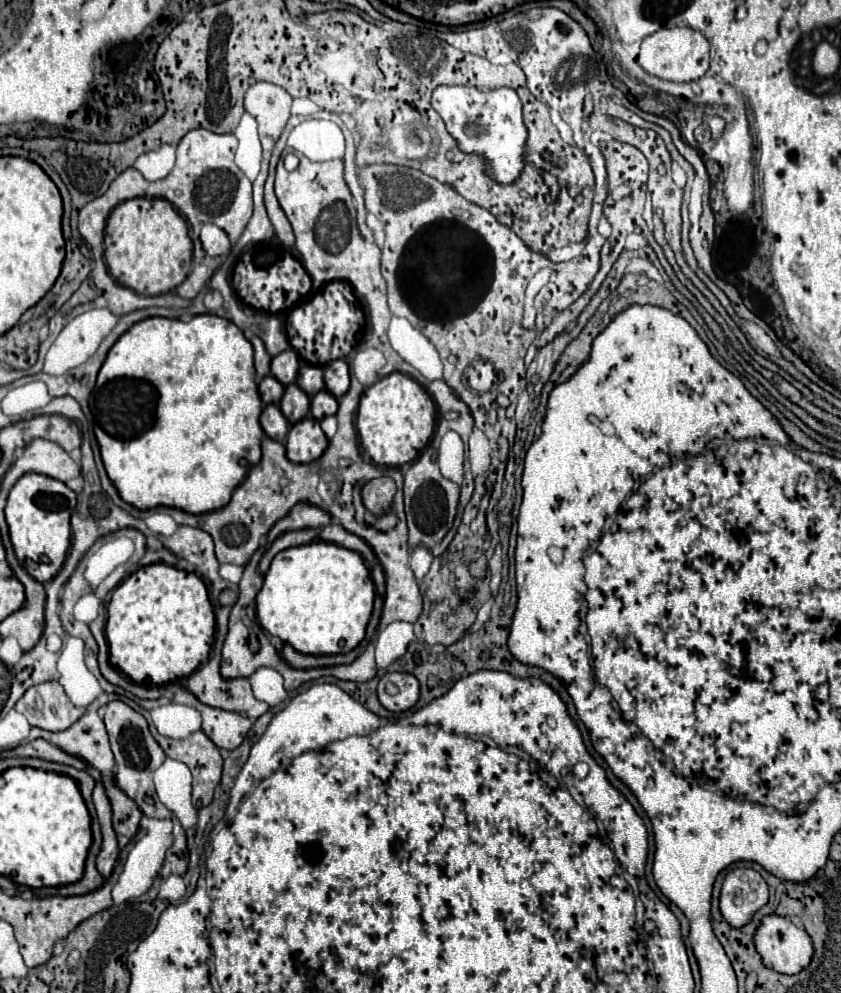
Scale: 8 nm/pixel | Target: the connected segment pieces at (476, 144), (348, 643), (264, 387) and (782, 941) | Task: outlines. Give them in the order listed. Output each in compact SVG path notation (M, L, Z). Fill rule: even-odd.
M441 85L433 91L431 105L443 117L461 151L481 153L489 161L487 171L497 183L513 183L519 177L519 171L523 169L527 127L523 123L521 101L513 89L503 87L495 91L479 91L463 85Z
M313 541L275 555L257 595L257 619L263 629L293 645L299 653L347 653L365 637L373 599L375 585L357 551L327 541ZM339 641L345 641L345 647Z
M267 375L261 383L259 383L259 393L261 393L261 399L263 403L275 403L279 405L279 399L283 397L283 385L273 377L273 375Z
M779 915L763 917L755 935L755 947L767 967L787 975L805 969L813 957L813 943L807 931Z

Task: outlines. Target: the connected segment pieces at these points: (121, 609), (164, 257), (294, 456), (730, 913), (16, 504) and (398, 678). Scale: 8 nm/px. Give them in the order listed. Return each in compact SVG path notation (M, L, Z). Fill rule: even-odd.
M153 563L153 565L147 565L147 567L139 567L137 571L133 571L131 575L127 575L119 585L117 589L113 591L111 595L111 601L109 601L109 607L107 607L107 627L105 627L105 635L107 635L107 641L109 641L109 651L111 651L111 663L115 667L119 667L129 679L133 679L135 683L143 683L147 677L149 677L149 685L167 685L171 681L177 681L177 679L183 679L187 675L191 675L203 661L207 661L209 657L209 651L211 651L211 645L213 645L213 639L215 639L215 613L213 613L213 607L211 607L211 601L209 601L209 595L207 595L207 587L203 583L201 577L197 577L195 573L187 573L183 569L175 569L171 565L165 565L165 563Z
M135 197L119 203L105 227L105 261L109 273L141 295L161 295L175 291L191 271L193 241L187 221L161 197Z
M305 417L295 423L287 437L287 457L293 463L309 463L321 457L327 449L327 435L315 417Z
M737 867L727 873L721 887L719 909L731 927L745 927L767 901L769 889L757 871Z
M39 473L23 475L9 493L5 517L9 523L15 555L23 563L27 573L41 583L51 581L67 557L67 551L71 545L69 519L75 505L77 505L75 491L71 491L63 481L57 481Z
M387 673L379 681L379 701L389 711L407 711L419 699L419 681L411 673ZM393 681L399 687L397 695L387 695L385 683Z

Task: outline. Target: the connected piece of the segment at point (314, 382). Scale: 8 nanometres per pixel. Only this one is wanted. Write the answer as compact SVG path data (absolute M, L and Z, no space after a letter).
M301 365L299 371L301 373L297 377L297 383L299 383L299 387L303 387L303 391L307 391L307 395L315 395L315 391L321 391L325 387L323 369L321 367Z

